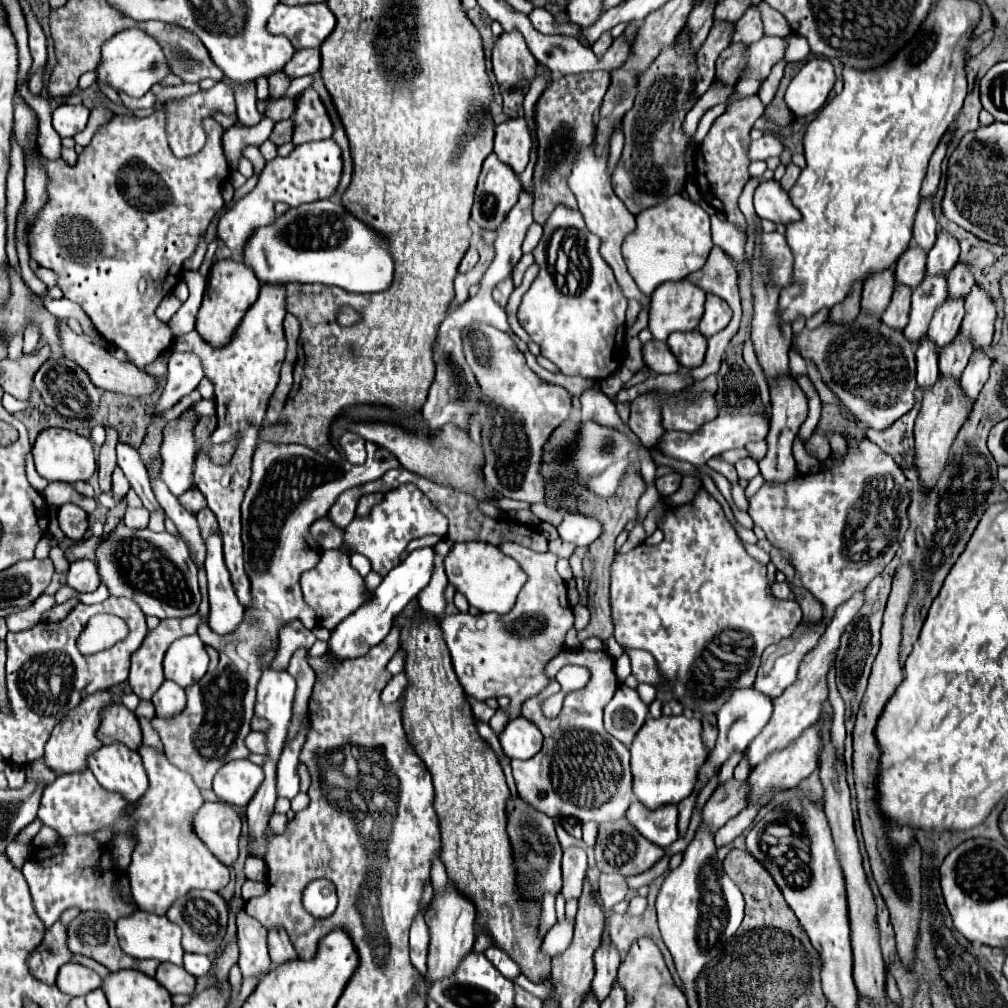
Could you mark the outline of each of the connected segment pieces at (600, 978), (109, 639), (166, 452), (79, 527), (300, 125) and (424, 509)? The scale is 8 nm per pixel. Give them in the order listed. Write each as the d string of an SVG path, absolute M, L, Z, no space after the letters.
M601 944L595 952L595 978L593 978L593 992L597 994L599 1000L605 1000L611 992L611 982L617 976L617 968L621 964L619 958L619 950L615 948L615 944Z
M97 614L85 624L83 632L77 638L77 648L81 654L91 656L105 648L111 648L115 642L121 642L129 634L127 624L113 614Z
M199 400L189 406L177 420L169 422L165 428L165 438L161 444L161 478L171 490L171 494L181 496L193 486L193 462L195 462L195 440L193 428L197 424L195 416L209 416L215 412L215 406L209 406L209 400Z
M63 504L57 512L59 528L71 540L81 540L87 530L87 512L77 504Z
M307 88L303 94L299 94L299 102L297 102L293 120L295 120L293 144L331 138L335 130L319 94L313 88Z
M401 484L385 494L379 504L371 508L367 516L355 516L353 522L343 530L343 542L357 554L363 554L371 562L371 570L385 576L399 564L399 556L405 552L407 544L421 536L445 536L447 518L437 512L433 502L415 484Z

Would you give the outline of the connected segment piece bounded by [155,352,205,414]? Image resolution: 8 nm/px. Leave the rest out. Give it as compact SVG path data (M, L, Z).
M175 352L169 358L169 374L167 374L167 384L165 390L155 406L155 414L169 410L175 406L185 394L197 388L201 378L205 376L203 364L197 354L193 352Z

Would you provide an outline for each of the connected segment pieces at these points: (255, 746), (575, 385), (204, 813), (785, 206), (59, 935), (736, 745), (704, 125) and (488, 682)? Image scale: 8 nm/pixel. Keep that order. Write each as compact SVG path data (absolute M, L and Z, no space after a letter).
M251 732L247 738L245 738L245 744L251 752L255 754L265 754L267 752L267 738L265 738L265 732Z
M525 352L525 358L527 358L527 364L539 374L539 378L547 380L547 382L553 382L553 384L561 384L565 386L573 396L581 396L583 390L591 388L591 390L599 390L599 382L591 382L591 380L583 380L583 378L569 378L569 376L563 376L563 374L553 374L553 372L547 372L545 368L541 368L535 360L535 356L531 352Z
M205 802L193 816L193 830L211 854L225 866L237 860L241 818L225 802Z
M761 182L755 190L755 212L759 218L771 220L775 224L791 224L801 218L801 212L793 206L787 192L781 190L779 182Z
M55 922L55 926L45 932L45 938L35 952L41 954L41 964L33 970L33 976L49 986L55 984L59 966L69 962L73 956L65 946L65 924Z
M741 688L741 690L733 690L733 694L727 698L727 702L721 706L721 710L717 712L717 728L719 728L719 738L717 738L717 746L711 752L709 762L705 762L699 770L699 778L711 778L715 768L723 766L725 760L731 756L733 750L745 752L745 748L749 746L749 742L763 730L763 726L769 722L773 712L773 702L767 694L755 690L755 688Z
M719 104L719 106L715 106L715 108L707 110L707 112L701 116L701 120L699 120L699 126L697 126L697 132L695 132L694 136L695 149L699 147L698 144L701 144L707 132L709 132L709 128L711 128L713 120L715 120L717 116L721 116L721 112L725 112L725 108L727 108L727 104Z
M505 542L499 548L517 560L529 576L513 610L505 616L481 614L481 620L469 612L443 614L439 616L439 626L451 654L453 670L465 692L481 702L493 698L493 694L509 696L509 710L517 714L521 702L537 694L545 682L549 682L543 668L557 652L563 650L565 634L573 626L575 618L569 608L567 586L555 570L555 554L539 554L515 542Z

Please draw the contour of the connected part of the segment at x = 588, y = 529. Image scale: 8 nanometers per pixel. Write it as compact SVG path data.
M565 512L565 518L559 526L559 536L575 546L589 546L599 538L599 534L601 534L601 524L595 518L583 514Z

